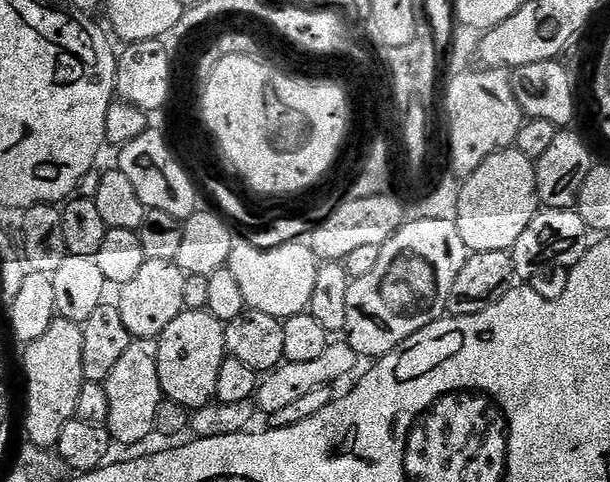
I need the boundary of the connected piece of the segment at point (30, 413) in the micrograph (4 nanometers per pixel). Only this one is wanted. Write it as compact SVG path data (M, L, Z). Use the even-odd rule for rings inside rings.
M58 316L47 331L25 349L25 432L28 443L56 449L59 434L75 419L79 390L87 382L83 374L83 330L81 325Z

